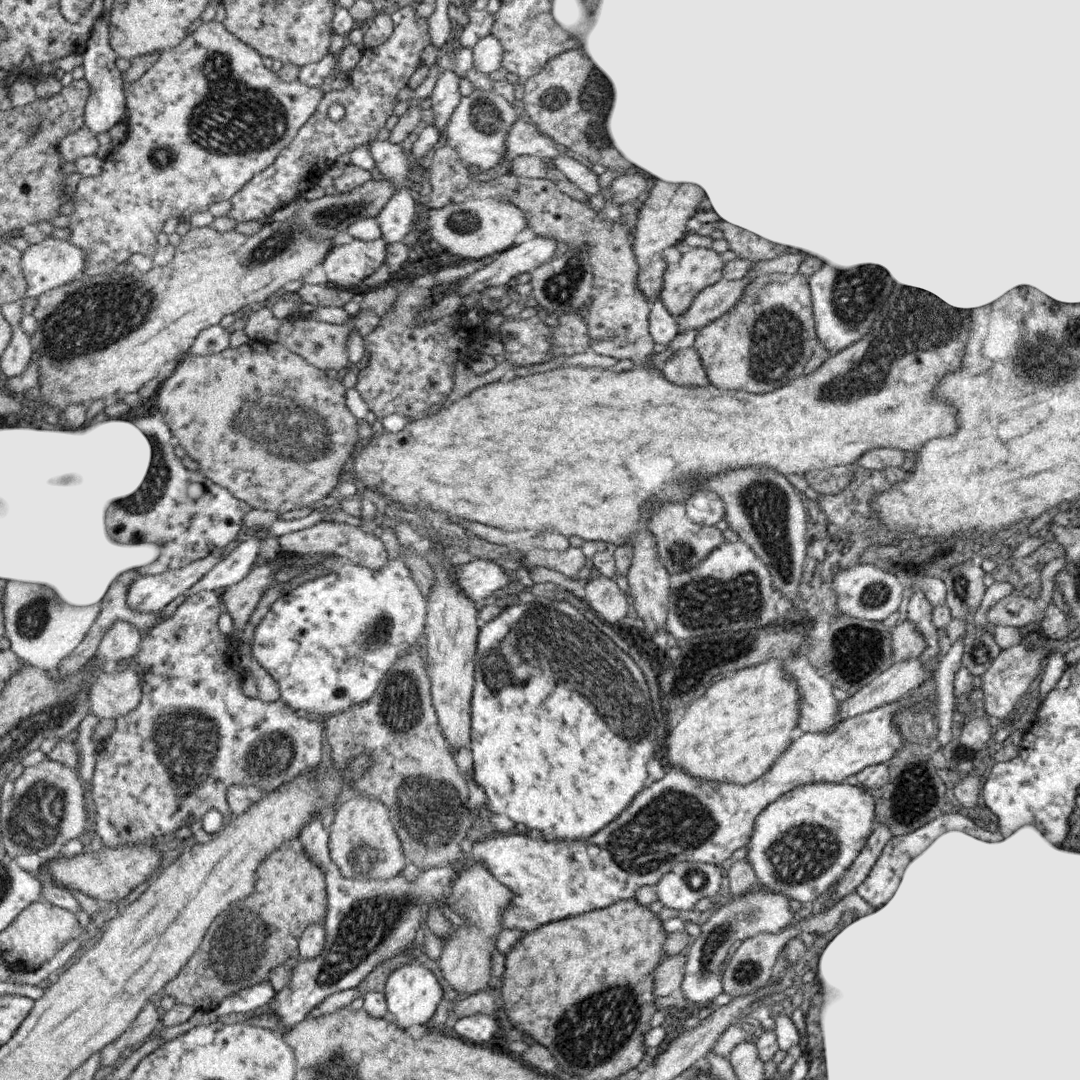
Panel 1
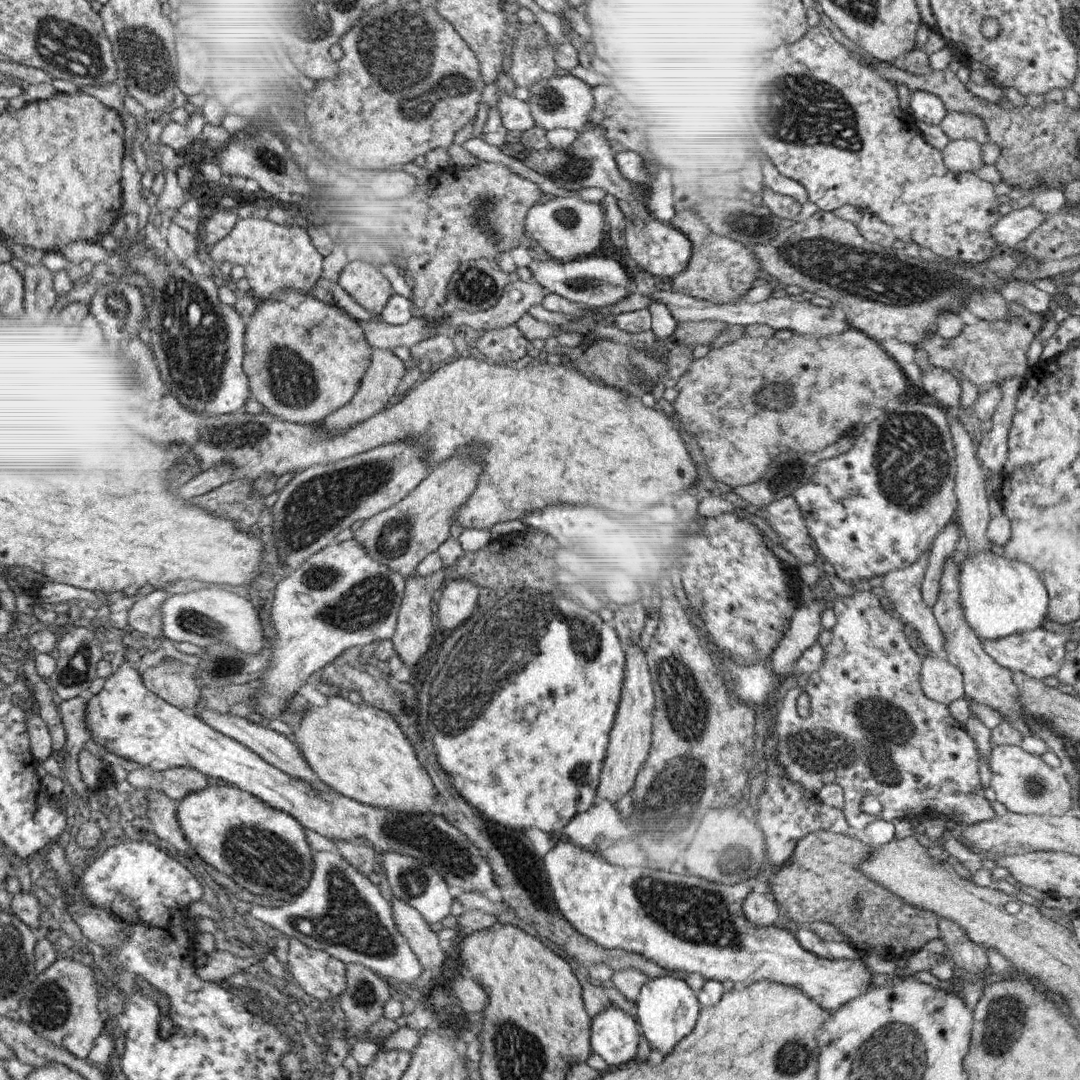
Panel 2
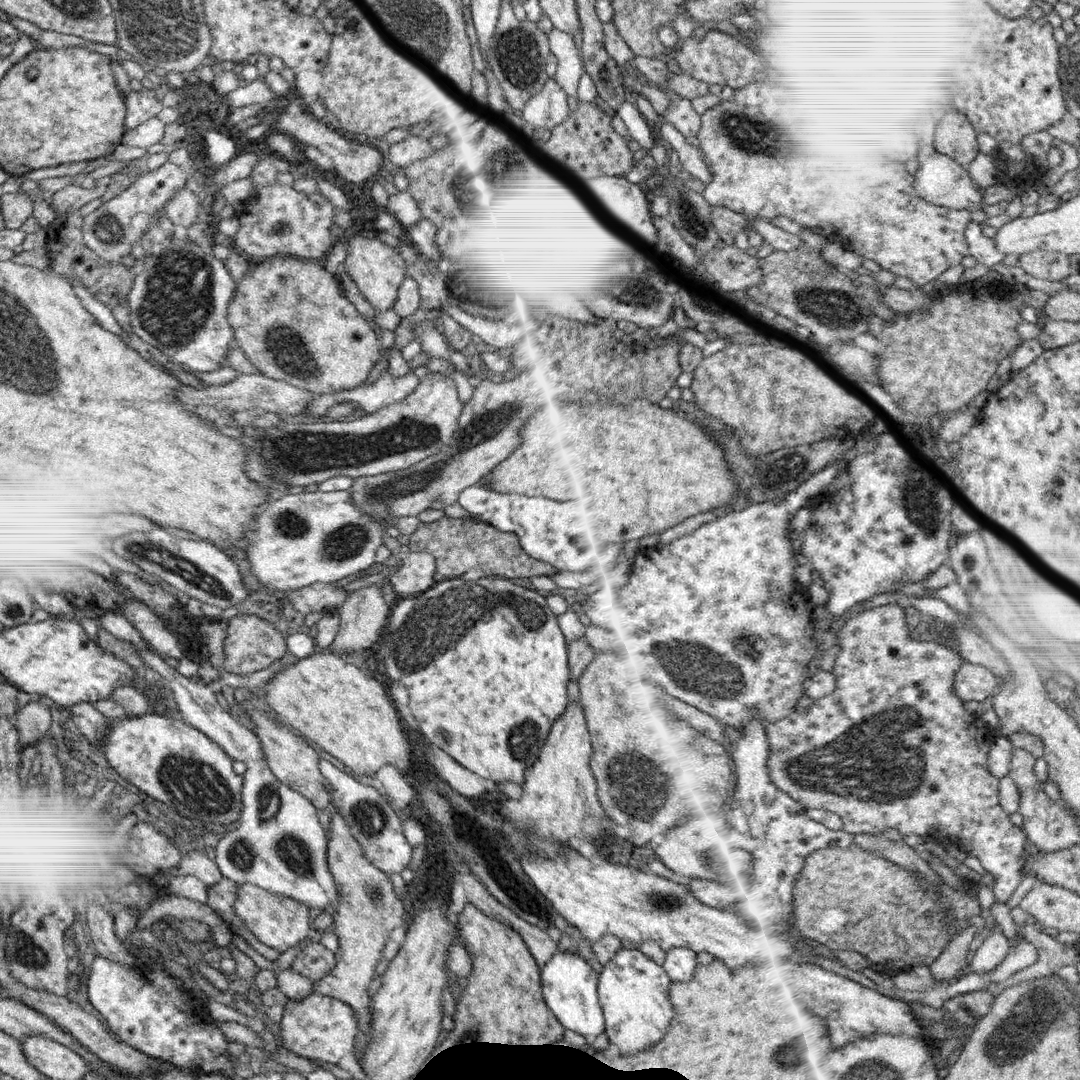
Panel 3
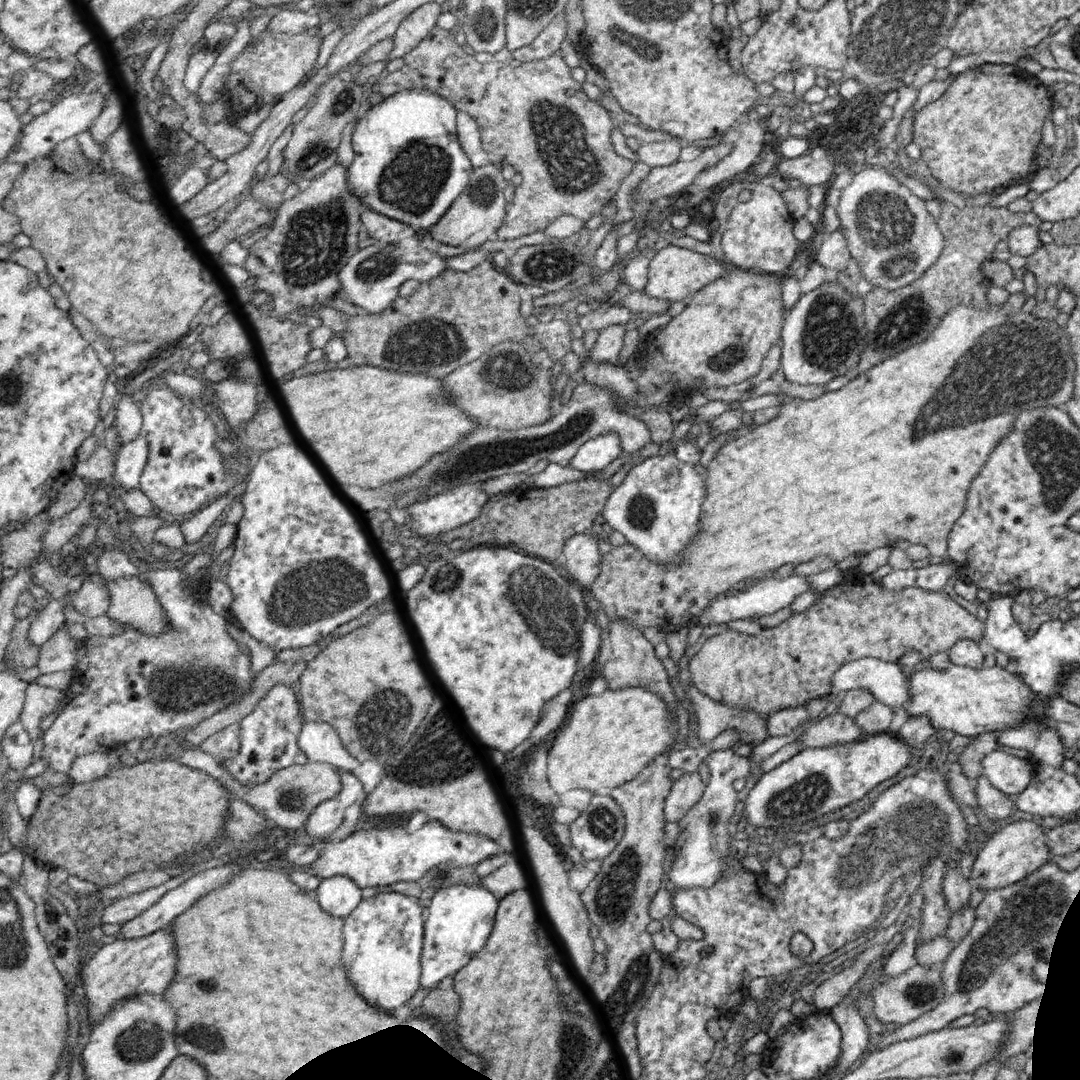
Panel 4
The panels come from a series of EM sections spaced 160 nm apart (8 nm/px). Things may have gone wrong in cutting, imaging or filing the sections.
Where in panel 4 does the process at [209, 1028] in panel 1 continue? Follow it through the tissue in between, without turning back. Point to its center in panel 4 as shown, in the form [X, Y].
[126, 1055]

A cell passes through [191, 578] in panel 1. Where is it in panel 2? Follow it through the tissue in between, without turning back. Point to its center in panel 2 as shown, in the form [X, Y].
[901, 588]

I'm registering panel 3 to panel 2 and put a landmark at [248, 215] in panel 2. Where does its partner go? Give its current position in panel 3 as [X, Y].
[252, 165]

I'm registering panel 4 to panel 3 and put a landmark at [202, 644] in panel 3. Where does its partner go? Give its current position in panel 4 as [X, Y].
[778, 668]

